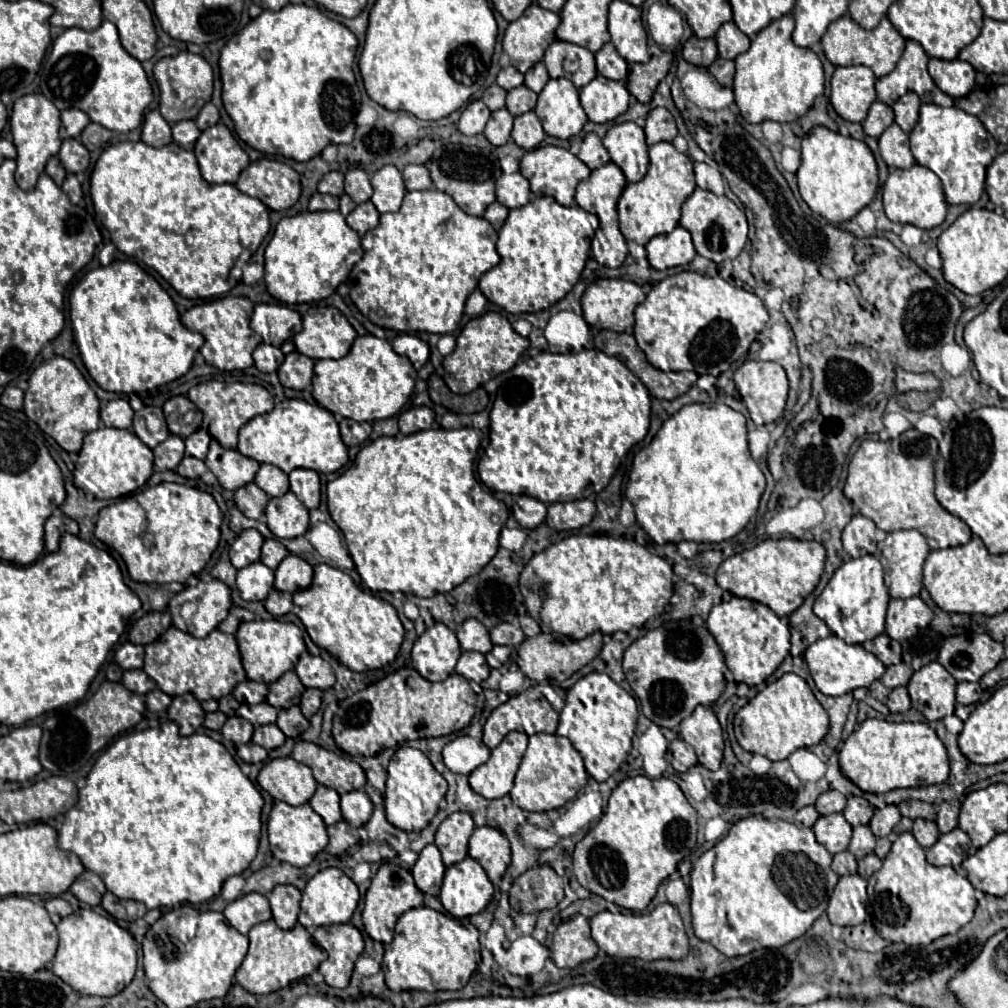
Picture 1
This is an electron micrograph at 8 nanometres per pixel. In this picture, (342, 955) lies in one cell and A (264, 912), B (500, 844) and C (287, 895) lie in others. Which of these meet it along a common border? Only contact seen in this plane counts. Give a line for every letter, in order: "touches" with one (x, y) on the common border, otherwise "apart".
A: apart
B: apart
C: apart

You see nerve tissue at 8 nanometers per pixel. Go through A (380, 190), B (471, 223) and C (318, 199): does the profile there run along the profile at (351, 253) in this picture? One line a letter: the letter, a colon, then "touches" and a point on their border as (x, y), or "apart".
A: apart
B: touches (359, 260)
C: touches (322, 210)

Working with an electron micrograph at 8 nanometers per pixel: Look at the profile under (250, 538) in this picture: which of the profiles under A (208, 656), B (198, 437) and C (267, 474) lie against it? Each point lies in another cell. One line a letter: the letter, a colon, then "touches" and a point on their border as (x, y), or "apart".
A: apart
B: apart
C: apart

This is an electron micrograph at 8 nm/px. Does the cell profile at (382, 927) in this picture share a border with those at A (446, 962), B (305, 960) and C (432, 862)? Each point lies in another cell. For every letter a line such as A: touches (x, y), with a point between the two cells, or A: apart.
A: touches (398, 919)
B: apart
C: touches (414, 882)

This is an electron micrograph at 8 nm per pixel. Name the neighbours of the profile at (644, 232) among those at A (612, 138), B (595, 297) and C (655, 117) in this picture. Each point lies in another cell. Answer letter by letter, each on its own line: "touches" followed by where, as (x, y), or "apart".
A: touches (647, 168)
B: apart
C: touches (659, 142)

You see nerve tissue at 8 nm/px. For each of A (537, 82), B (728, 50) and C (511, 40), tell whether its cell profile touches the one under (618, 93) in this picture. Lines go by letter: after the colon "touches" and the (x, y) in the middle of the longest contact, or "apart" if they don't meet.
A: apart
B: apart
C: apart

